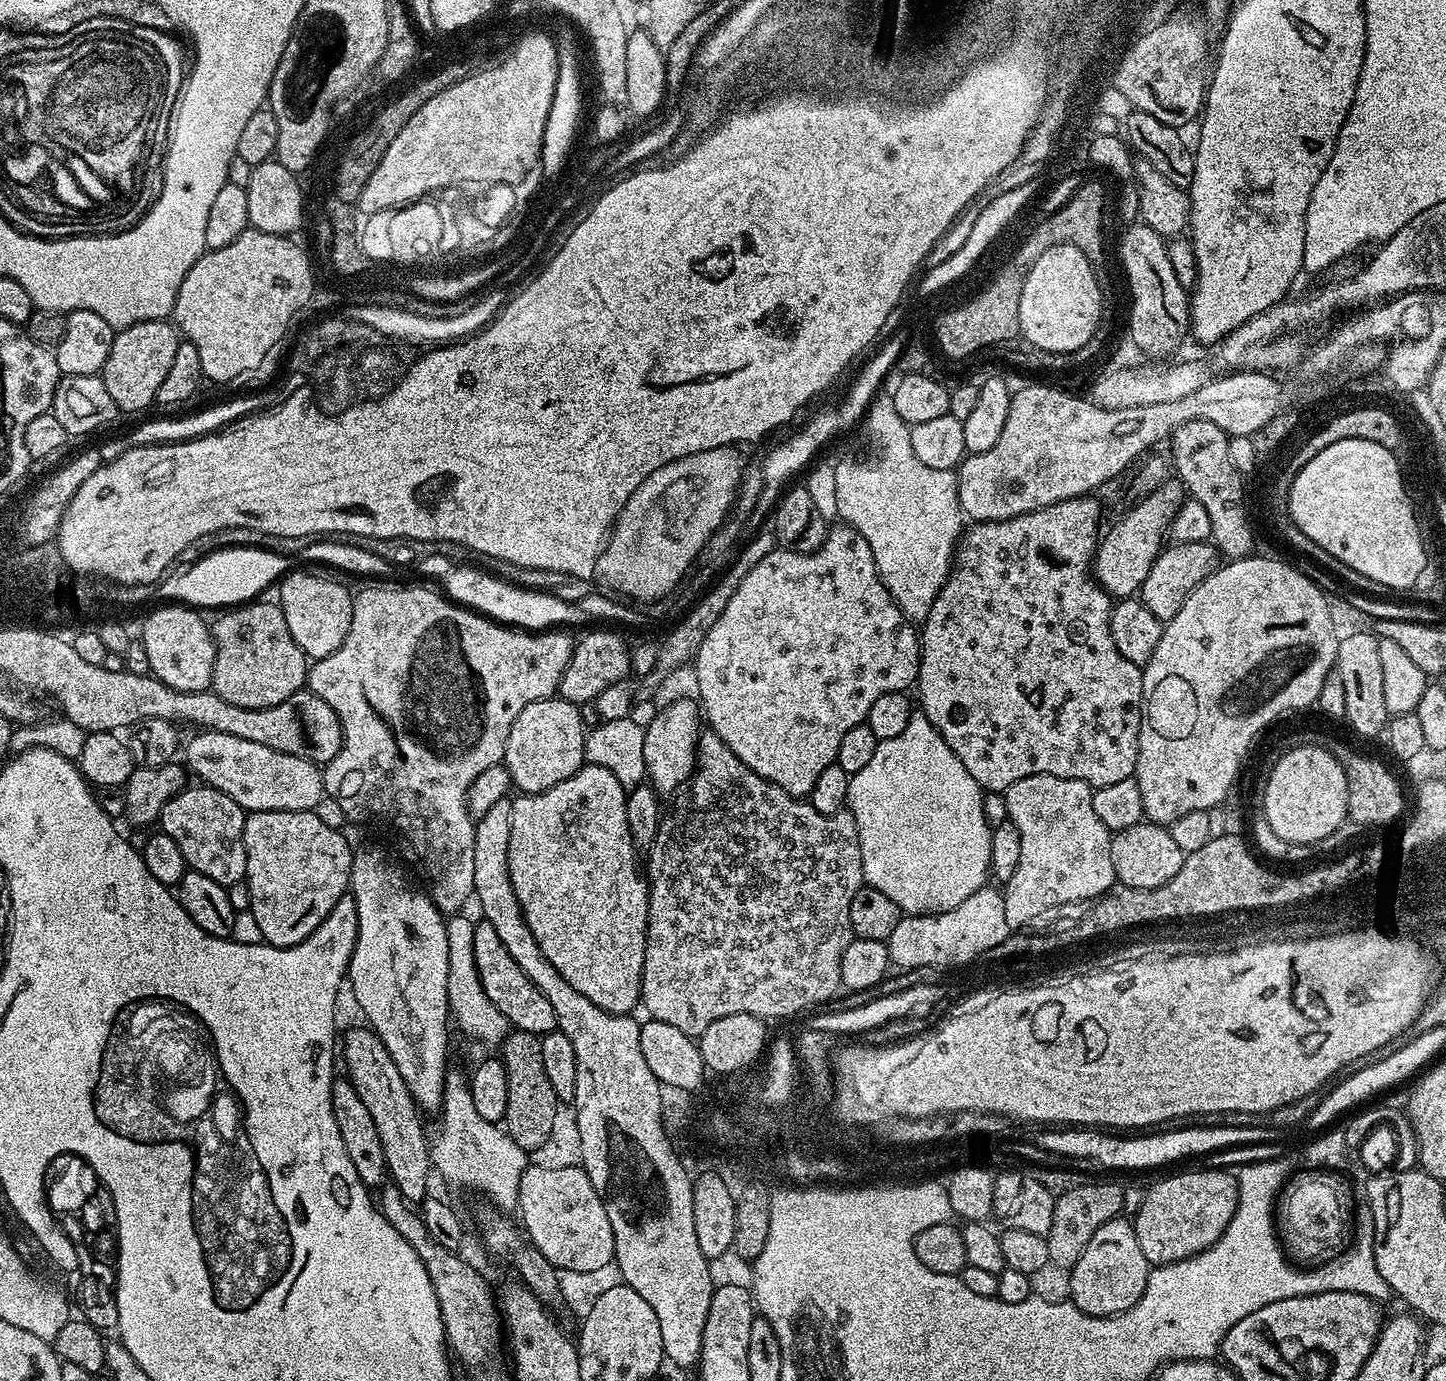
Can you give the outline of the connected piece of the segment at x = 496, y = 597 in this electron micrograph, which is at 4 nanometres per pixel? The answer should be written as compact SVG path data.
M443 555L427 556L425 560L420 561L418 571L432 580L437 580L437 582L432 582L439 585L443 595L449 600L470 608L473 612L479 612L480 615L490 620L495 620L497 624L529 632L572 630L575 624L584 624L593 616L594 619L600 620L596 622L613 620L616 624L636 626L636 616L632 616L632 612L624 612L624 602L617 602L611 595L592 590L573 602L564 600L560 595L551 592L535 592L529 588L519 588L518 585L511 584L500 576L494 576L479 566L463 568L462 565L455 564L452 560L444 559Z

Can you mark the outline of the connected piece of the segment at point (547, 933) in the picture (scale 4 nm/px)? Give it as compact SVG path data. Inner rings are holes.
M585 763L566 782L558 782L558 786L550 786L550 790L541 792L526 792L517 795L512 800L514 810L514 826L510 834L510 850L508 851L508 869L510 870L510 882L514 884L514 894L518 894L518 906L522 908L522 914L526 918L526 926L530 926L530 934L534 934L534 942L542 946L542 954L550 958L550 966L578 990L578 994L586 994L594 1006L598 1006L607 1012L619 1012L628 1014L632 1007L641 1003L640 983L644 973L644 955L646 954L646 938L648 937L648 886L649 881L642 871L642 864L636 861L638 849L632 841L630 834L630 822L626 822L626 798L628 792L622 782L618 780L605 767Z

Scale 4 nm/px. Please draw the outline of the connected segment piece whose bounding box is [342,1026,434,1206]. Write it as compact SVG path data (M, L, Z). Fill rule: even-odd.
M363 1026L350 1029L345 1036L343 1033L342 1060L343 1056L348 1067L347 1079L351 1080L354 1090L358 1090L358 1098L362 1098L378 1130L390 1182L402 1190L412 1205L419 1205L429 1195L428 1175L431 1177L434 1172L430 1136L427 1131L424 1133L424 1124L420 1121L421 1109L416 1107L410 1090L406 1090L406 1082L402 1082L402 1074L398 1074L398 1066L394 1066L394 1059L382 1038L372 1028Z

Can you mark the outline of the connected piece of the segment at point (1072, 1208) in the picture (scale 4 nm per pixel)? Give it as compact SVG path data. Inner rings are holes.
M1085 1182L1075 1190L1056 1197L1054 1222L1050 1222L1047 1234L1050 1261L1053 1265L1057 1264L1064 1270L1071 1270L1076 1265L1078 1258L1082 1258L1082 1250L1086 1250L1086 1242L1094 1238L1098 1226L1117 1219L1125 1211L1124 1191L1121 1185Z

